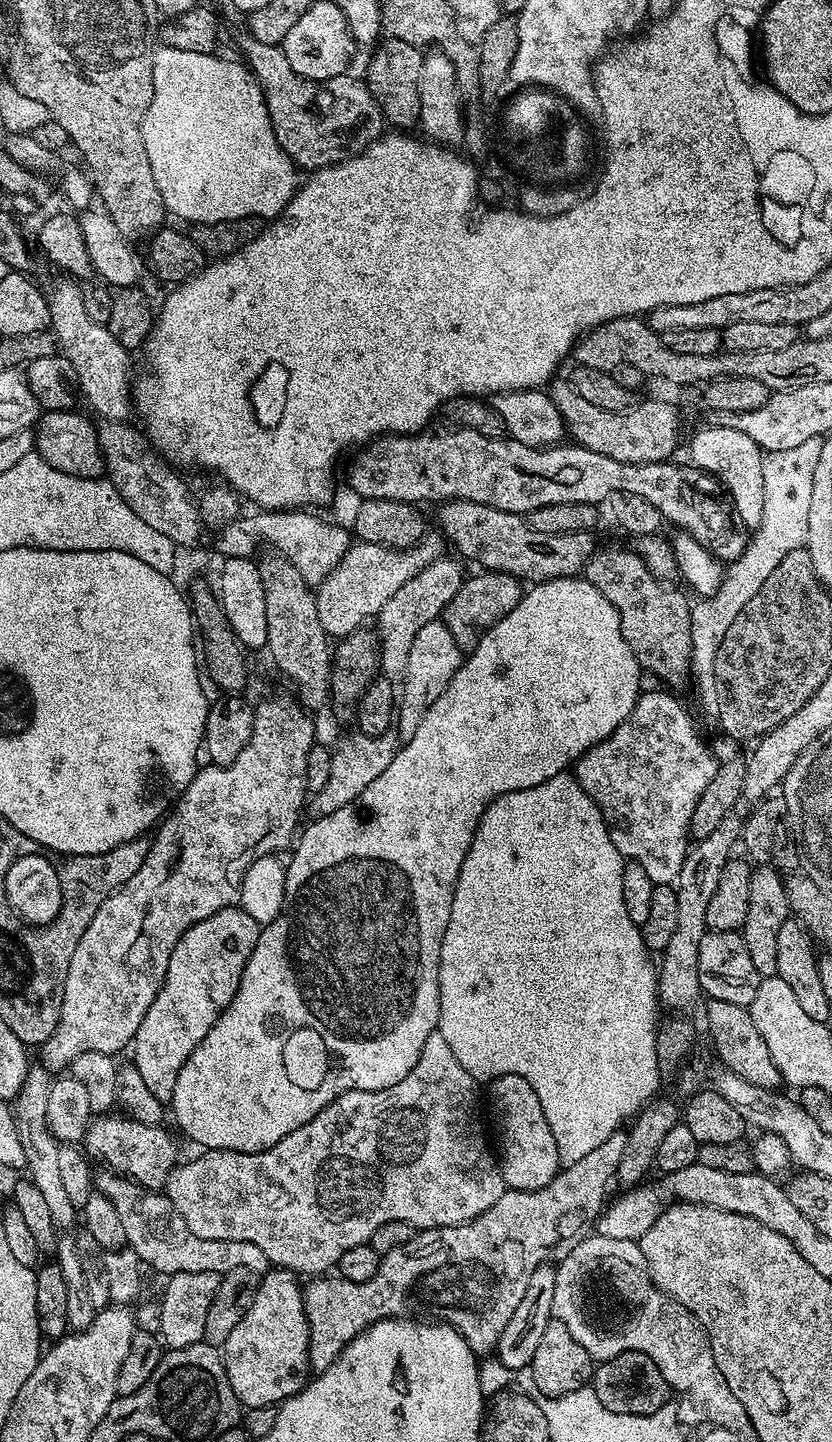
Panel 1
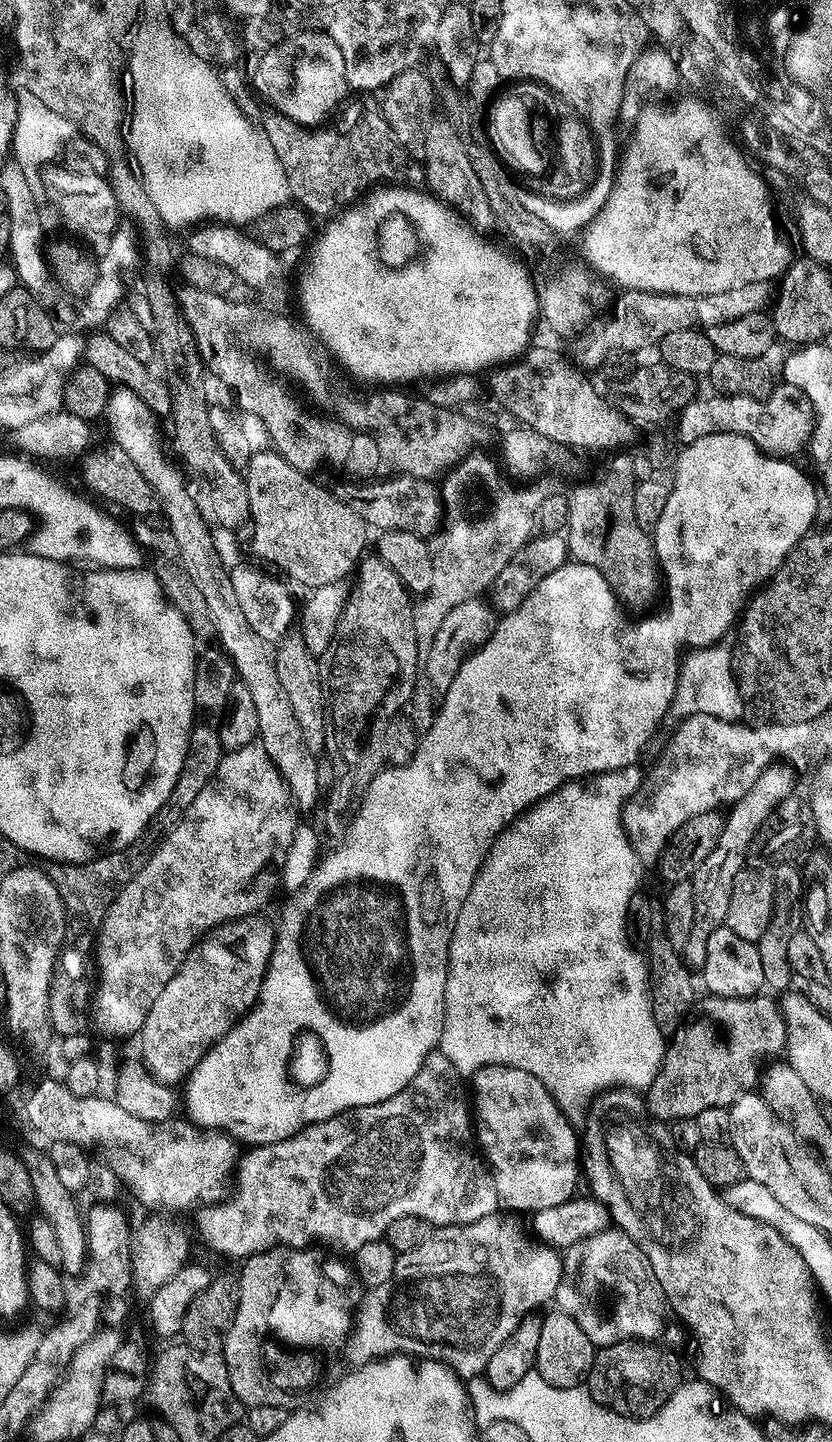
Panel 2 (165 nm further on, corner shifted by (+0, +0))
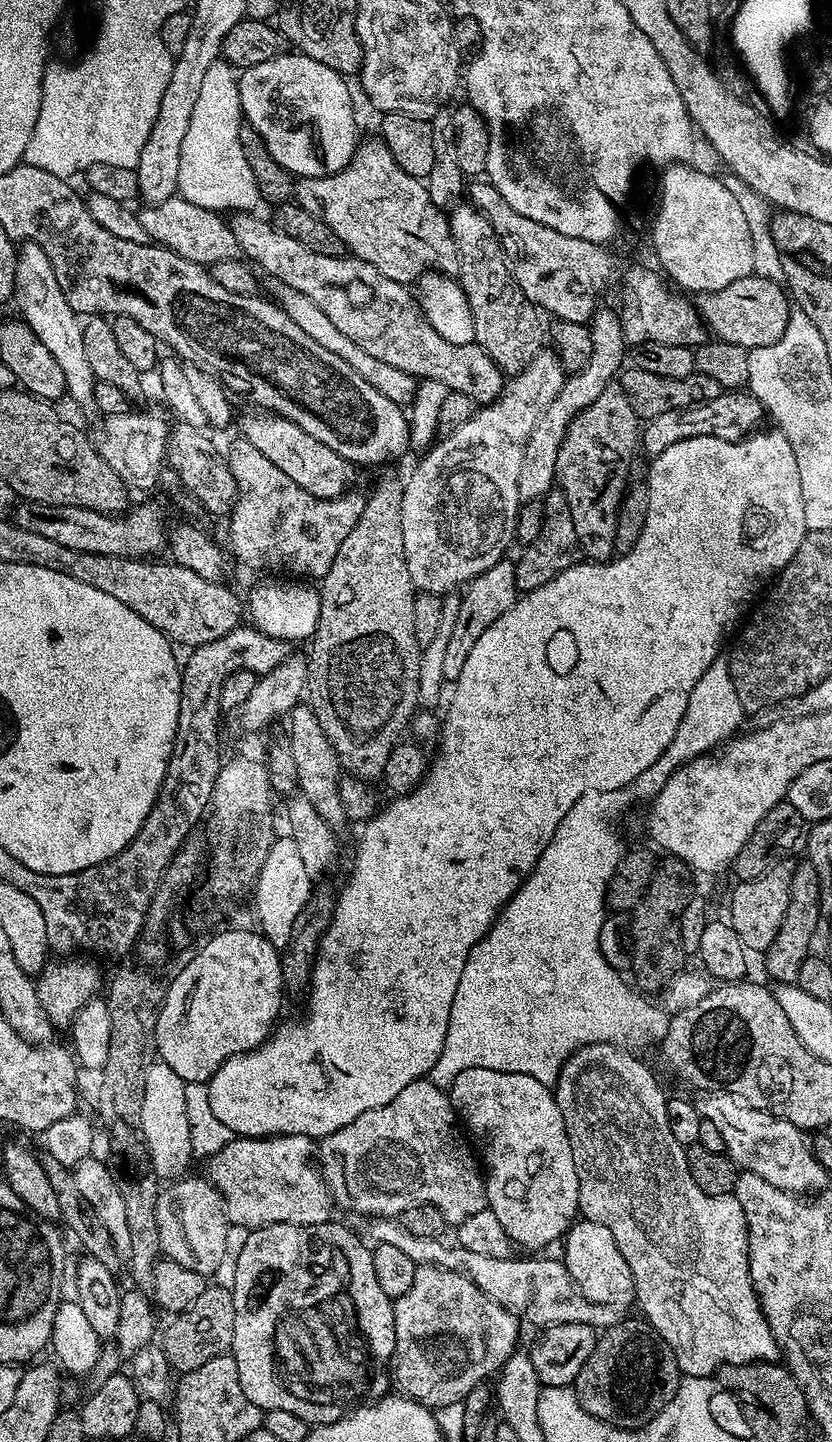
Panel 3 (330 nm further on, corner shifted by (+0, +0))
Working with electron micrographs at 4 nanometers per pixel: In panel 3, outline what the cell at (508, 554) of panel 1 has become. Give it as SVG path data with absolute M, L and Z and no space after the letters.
M248 410L240 420L239 435L254 450L266 454L286 478L293 482L298 482L302 490L314 494L318 498L333 500L336 496L343 496L349 491L348 480L356 476L357 469L346 458L342 458L330 446L318 442L306 430L302 430L294 422L290 422L284 416L277 416L275 412L265 412L263 410Z

